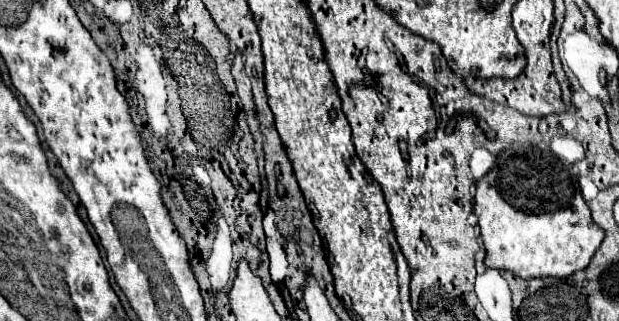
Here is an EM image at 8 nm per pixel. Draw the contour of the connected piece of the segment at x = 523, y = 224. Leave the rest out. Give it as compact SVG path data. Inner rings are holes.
M513 144L497 154L495 166L477 182L473 214L479 218L481 240L485 246L485 266L509 270L523 280L557 276L565 278L583 270L603 242L603 230L593 222L591 212L581 198L577 170L561 162L547 144Z

